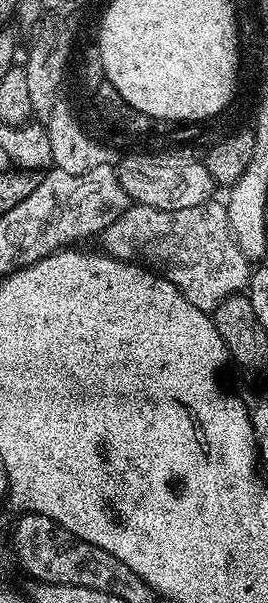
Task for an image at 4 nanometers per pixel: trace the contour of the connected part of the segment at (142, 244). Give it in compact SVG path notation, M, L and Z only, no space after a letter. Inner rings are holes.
M211 201L190 209L156 209L144 204L127 207L100 236L101 250L114 259L139 264L176 285L196 309L212 313L230 295L247 290L251 260L240 253L221 202Z

